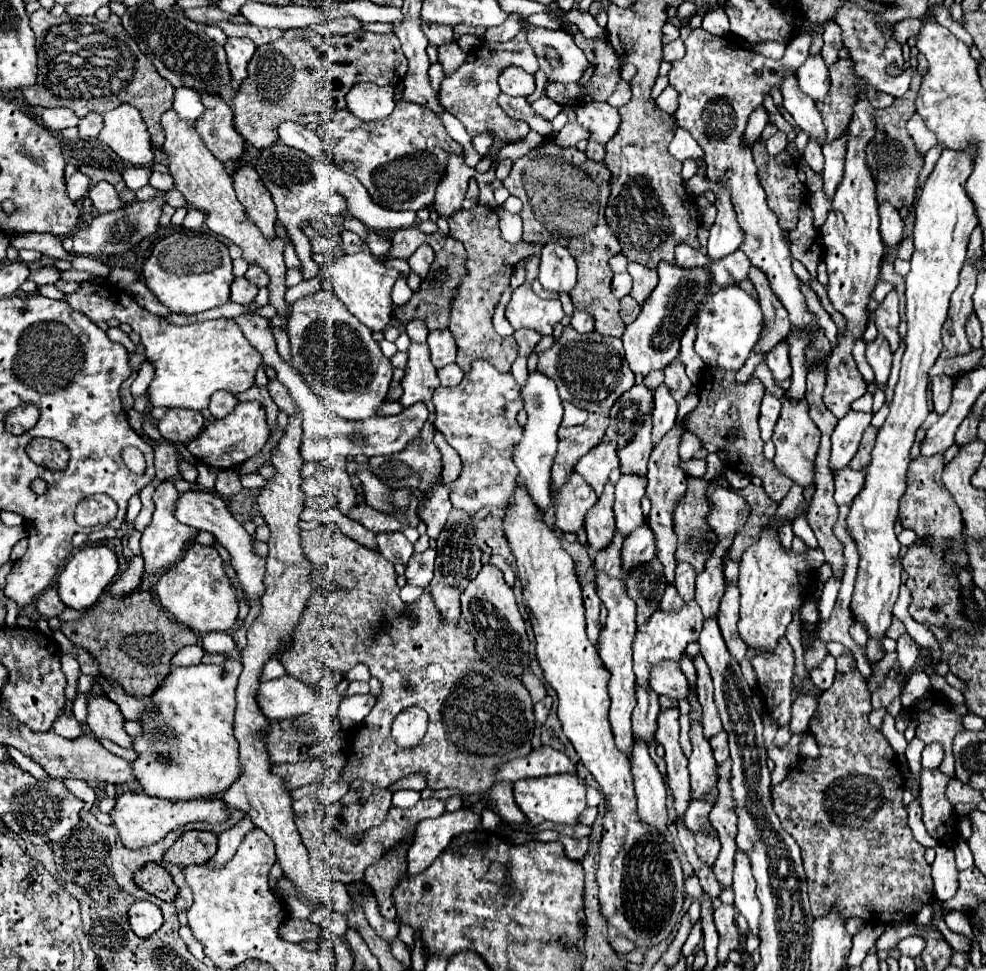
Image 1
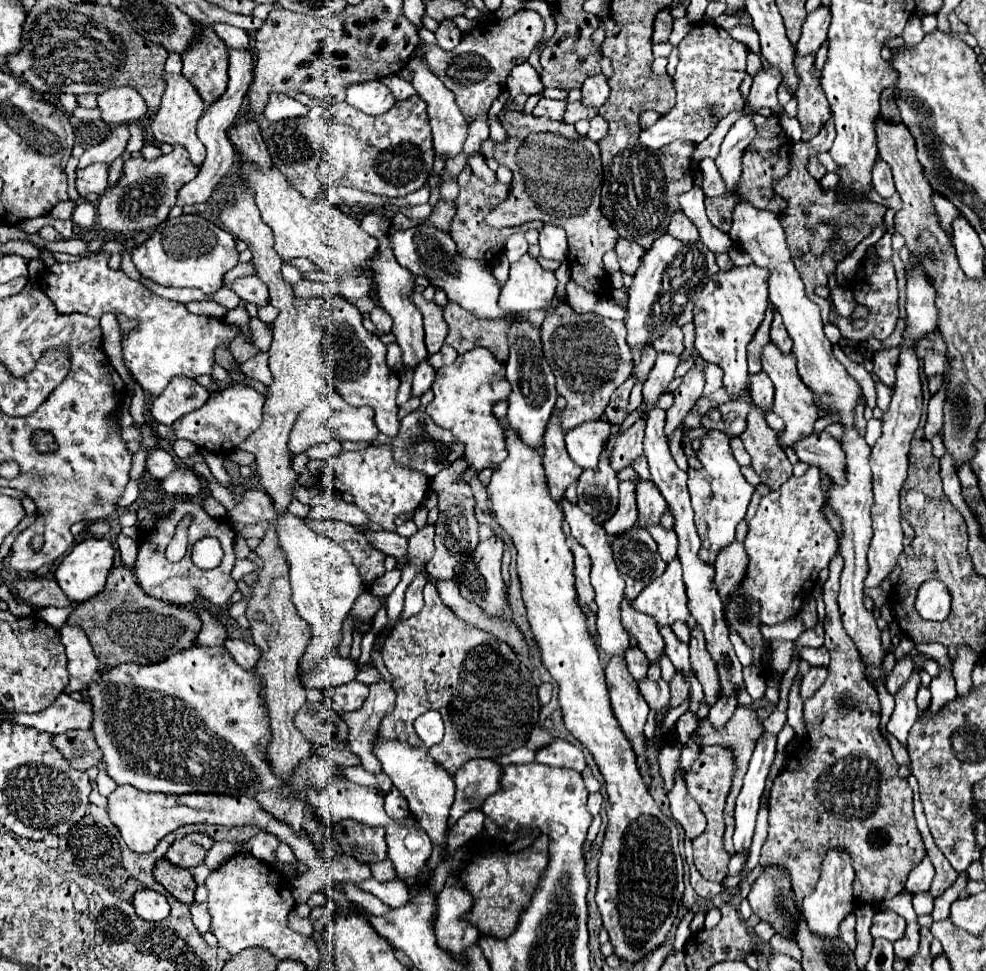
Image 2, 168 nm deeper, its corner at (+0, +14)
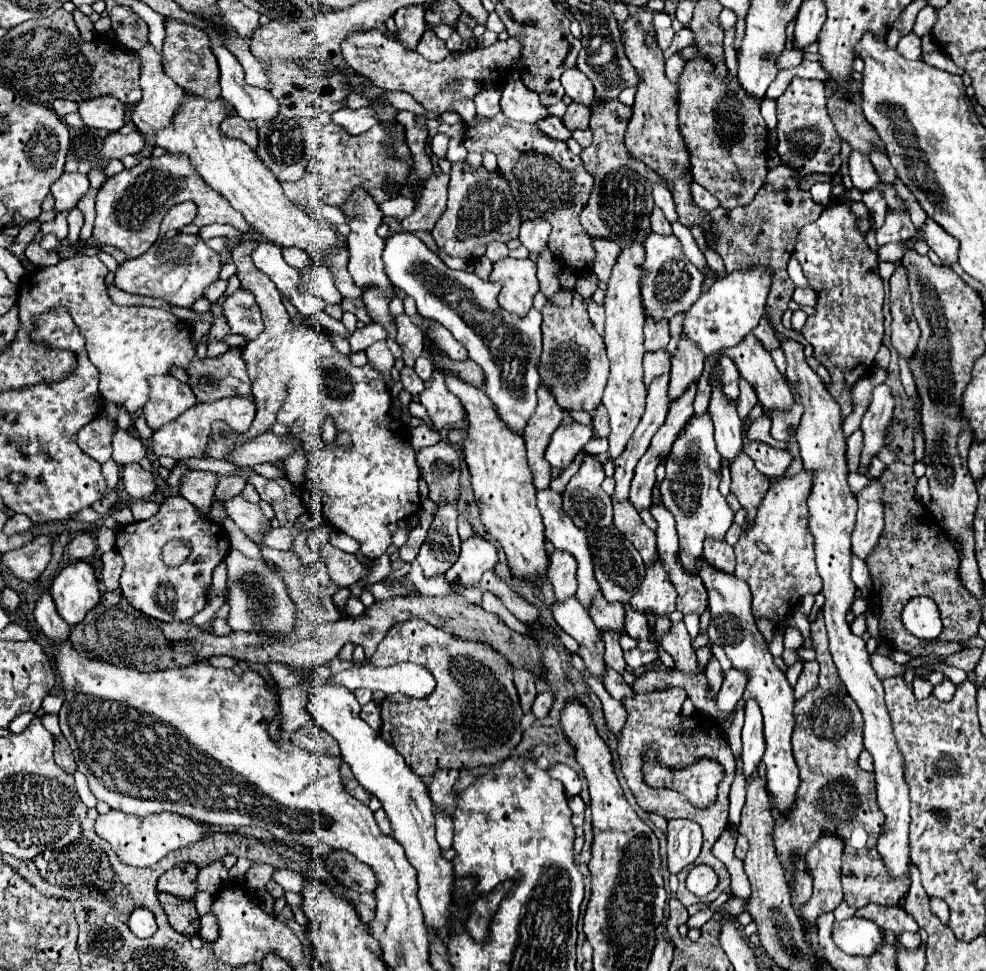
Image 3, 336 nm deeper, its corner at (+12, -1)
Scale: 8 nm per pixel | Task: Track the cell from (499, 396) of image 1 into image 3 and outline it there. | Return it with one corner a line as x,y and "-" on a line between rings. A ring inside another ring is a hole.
436,371
424,385
426,387
420,393
420,403
426,407
434,431
456,429
456,425
462,425
466,421
466,411
462,403
456,399
456,395
450,393
440,371

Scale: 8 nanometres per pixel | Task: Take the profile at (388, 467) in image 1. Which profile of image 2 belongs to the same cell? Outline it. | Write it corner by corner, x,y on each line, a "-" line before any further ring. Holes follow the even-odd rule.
414,410
402,420
400,432
398,432
396,440
392,440
392,448
394,448
394,458
398,462
410,464
410,466
422,470
424,474
428,474
430,478
436,476
442,466
450,466
454,460
464,456
464,444
452,432
438,428
434,424
434,420
422,410

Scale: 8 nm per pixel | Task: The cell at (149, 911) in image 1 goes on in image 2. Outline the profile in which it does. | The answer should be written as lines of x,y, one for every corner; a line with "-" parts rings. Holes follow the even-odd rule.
140,890
140,892
136,892
134,908
136,908
136,914
142,920
150,920
150,922
164,920
170,914
168,900
162,894
154,892
154,890

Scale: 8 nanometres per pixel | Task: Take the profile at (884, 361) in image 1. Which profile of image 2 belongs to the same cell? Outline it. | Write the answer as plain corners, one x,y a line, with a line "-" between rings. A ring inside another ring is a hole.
884,348
878,354
874,354
874,374
880,378
882,384
894,386
896,382
896,366
898,366
898,354
900,348

